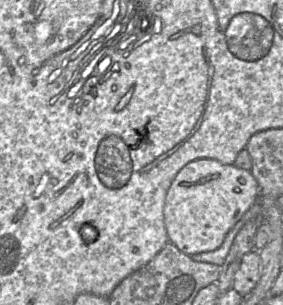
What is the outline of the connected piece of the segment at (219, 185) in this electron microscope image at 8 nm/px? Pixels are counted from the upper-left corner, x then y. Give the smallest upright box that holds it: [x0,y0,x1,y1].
[163,159,259,256]

